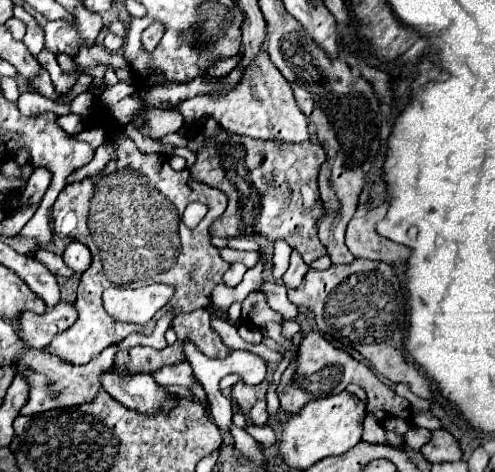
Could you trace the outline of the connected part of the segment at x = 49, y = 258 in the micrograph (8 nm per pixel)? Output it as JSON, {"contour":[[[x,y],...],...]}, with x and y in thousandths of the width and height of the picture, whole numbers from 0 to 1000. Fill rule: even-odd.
{"contour":[[[81,528],[73,536],[71,547],[83,553],[111,585],[143,587],[149,581],[149,576],[133,564],[121,540],[93,532],[91,528]]]}

